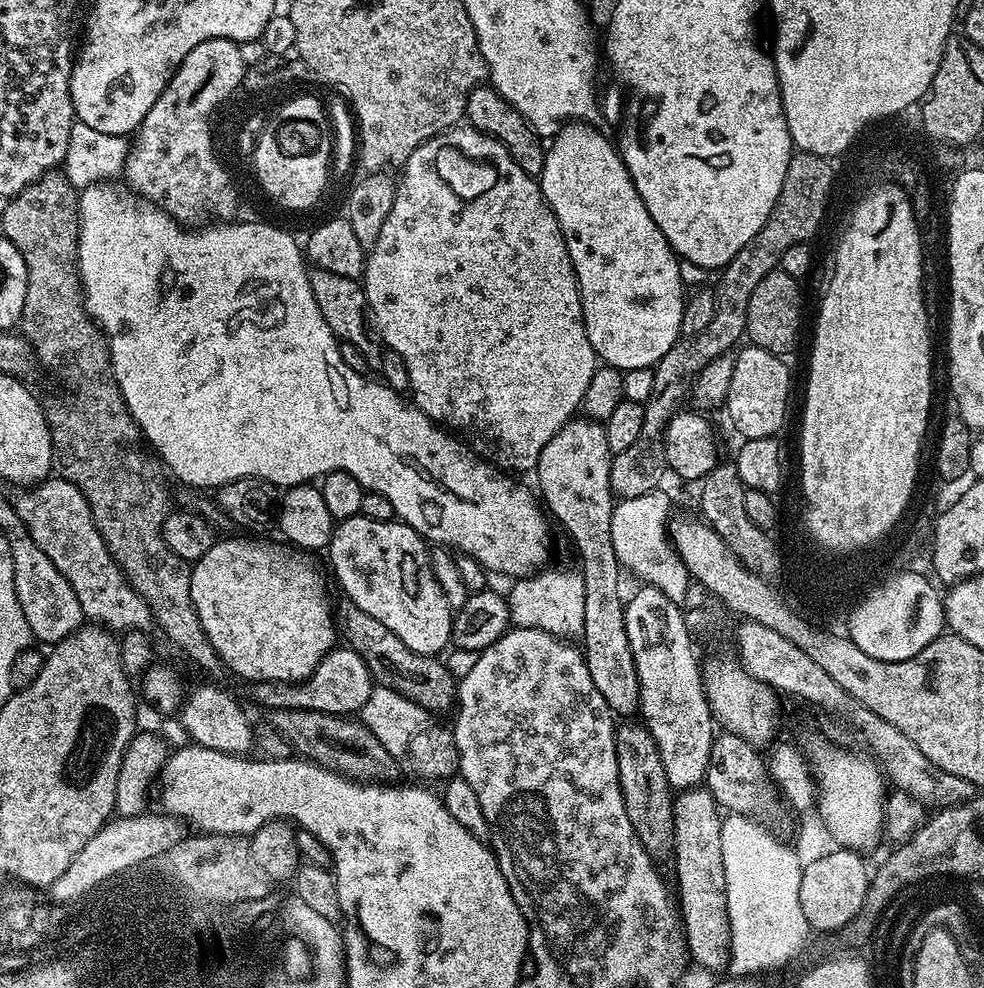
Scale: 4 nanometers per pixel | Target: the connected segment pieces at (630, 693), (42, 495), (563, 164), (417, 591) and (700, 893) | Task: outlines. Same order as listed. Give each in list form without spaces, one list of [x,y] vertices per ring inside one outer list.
[[[573,418],[560,427],[558,434],[554,434],[554,438],[550,438],[550,442],[546,442],[536,463],[534,477],[536,476],[537,482],[540,483],[541,493],[539,492],[539,495],[542,497],[543,505],[551,517],[554,520],[556,518],[561,526],[568,531],[568,536],[572,539],[577,554],[580,555],[581,566],[579,565],[579,567],[582,569],[584,597],[586,598],[582,651],[586,666],[590,670],[590,678],[594,678],[594,686],[598,686],[598,694],[602,694],[602,698],[606,698],[608,708],[612,713],[620,718],[632,718],[640,710],[640,687],[638,686],[638,676],[634,670],[634,656],[630,654],[630,638],[626,638],[626,618],[624,617],[626,600],[623,595],[620,597],[622,569],[612,545],[614,493],[610,486],[611,469],[612,456],[608,450],[603,423],[599,420]]]
[[[49,478],[17,492],[20,493],[11,497],[14,510],[17,511],[19,518],[25,524],[30,538],[70,582],[78,602],[81,603],[85,617],[91,623],[101,625],[116,634],[123,634],[136,629],[147,629],[149,627],[147,624],[153,623],[152,612],[146,606],[143,598],[134,590],[134,586],[128,583],[123,570],[120,569],[118,562],[110,554],[110,550],[94,522],[94,514],[86,502],[82,490],[78,490],[78,486],[65,480]]]
[[[569,122],[563,125],[560,131],[551,137],[549,144],[552,145],[547,145],[544,165],[540,171],[538,183],[545,202],[552,207],[552,213],[558,218],[558,226],[564,235],[566,250],[570,254],[570,262],[576,271],[576,280],[580,284],[580,301],[582,302],[584,325],[586,326],[586,334],[590,338],[590,346],[607,367],[618,368],[625,373],[639,368],[652,368],[660,361],[662,354],[666,354],[666,350],[670,350],[678,343],[682,336],[680,327],[682,326],[686,293],[684,294],[684,276],[680,273],[680,268],[682,269],[681,261],[666,242],[662,230],[658,230],[654,218],[650,218],[650,210],[646,210],[646,202],[642,202],[642,198],[626,170],[624,159],[620,156],[617,145],[613,141],[611,144],[600,131],[599,127],[583,122]]]
[[[361,515],[351,516],[333,527],[332,541],[328,544],[326,555],[332,563],[332,572],[336,575],[341,590],[348,595],[347,603],[358,606],[358,610],[366,610],[366,614],[370,614],[370,618],[375,618],[377,622],[382,622],[386,630],[398,634],[398,638],[402,638],[402,642],[406,642],[414,654],[439,657],[440,651],[449,647],[454,610],[446,602],[446,594],[442,594],[442,586],[438,586],[432,573],[429,545],[409,524],[396,518],[378,522]]]
[[[697,786],[694,788],[685,788],[675,793],[672,802],[672,813],[674,814],[674,850],[672,855],[674,857],[674,865],[676,864],[676,884],[674,880],[674,888],[678,893],[678,916],[682,921],[682,938],[688,942],[688,952],[692,955],[692,960],[696,964],[701,964],[704,968],[709,968],[710,971],[716,972],[719,968],[725,969],[728,965],[728,951],[730,950],[730,922],[728,921],[728,911],[726,910],[726,876],[722,870],[722,826],[720,821],[722,819],[722,809],[716,803],[715,798],[707,787]]]

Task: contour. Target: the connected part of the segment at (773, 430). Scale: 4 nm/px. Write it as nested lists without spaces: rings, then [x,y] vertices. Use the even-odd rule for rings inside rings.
[[[755,346],[747,347],[741,347],[734,356],[734,378],[730,378],[726,401],[728,416],[744,440],[775,437],[788,416],[788,391],[792,388],[792,376],[781,357]]]

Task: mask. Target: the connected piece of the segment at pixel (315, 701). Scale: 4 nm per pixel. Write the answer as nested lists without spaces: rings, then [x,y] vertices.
[[[347,645],[334,646],[331,651],[323,656],[322,662],[318,664],[315,671],[304,681],[284,680],[259,680],[252,685],[253,700],[266,707],[266,710],[274,709],[310,709],[315,712],[334,713],[336,715],[353,715],[357,713],[367,698],[372,693],[374,681],[361,656]]]

